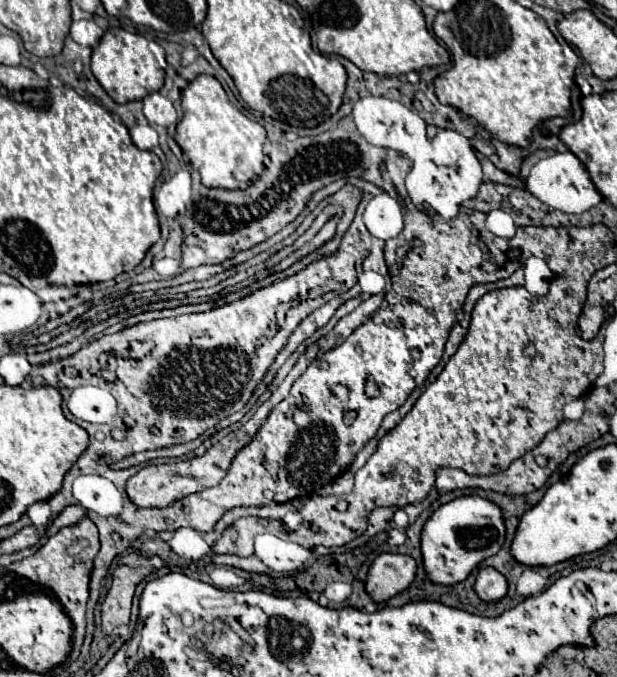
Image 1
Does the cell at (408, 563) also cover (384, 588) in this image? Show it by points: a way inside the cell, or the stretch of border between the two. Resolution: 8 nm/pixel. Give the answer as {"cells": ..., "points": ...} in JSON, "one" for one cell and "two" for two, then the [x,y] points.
{"cells":"one","points":[[398,584]]}

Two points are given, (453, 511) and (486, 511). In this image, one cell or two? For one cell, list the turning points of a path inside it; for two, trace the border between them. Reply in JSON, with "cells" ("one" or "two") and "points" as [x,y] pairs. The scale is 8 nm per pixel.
{"cells":"one","points":[[483,510]]}

